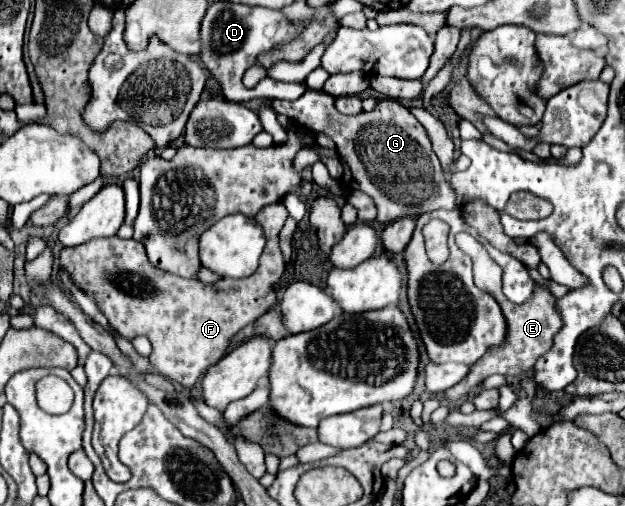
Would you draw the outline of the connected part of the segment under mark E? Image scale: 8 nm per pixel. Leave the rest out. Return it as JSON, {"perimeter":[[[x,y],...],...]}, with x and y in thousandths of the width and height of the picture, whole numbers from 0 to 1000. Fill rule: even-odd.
{"perimeter":[[[858,561],[858,585],[851,593],[845,593],[845,601],[819,601],[816,593],[810,593],[810,585],[794,589],[794,597],[800,601],[800,609],[813,632],[813,680],[806,680],[806,688],[794,688],[794,696],[781,696],[781,704],[774,704],[774,711],[765,711],[762,723],[755,723],[755,735],[736,759],[730,759],[730,767],[720,767],[710,775],[710,791],[720,802],[736,798],[742,787],[752,783],[752,775],[762,775],[765,763],[787,739],[838,743],[838,739],[851,735],[861,708],[870,704],[883,688],[886,664],[902,644],[899,625],[890,613],[890,589],[864,561]]]}

